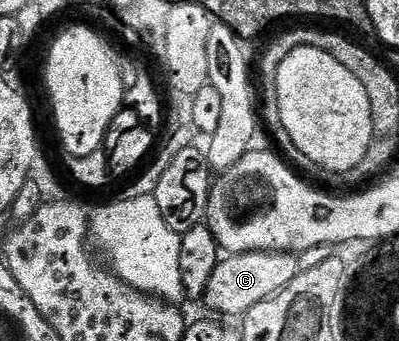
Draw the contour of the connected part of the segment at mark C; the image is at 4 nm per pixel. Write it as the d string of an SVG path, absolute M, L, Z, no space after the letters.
M249 251L239 255L227 254L219 258L215 271L208 278L204 303L215 311L213 312L215 316L241 317L256 305L260 305L260 301L283 291L298 276L300 270L298 259L297 254L288 251Z

